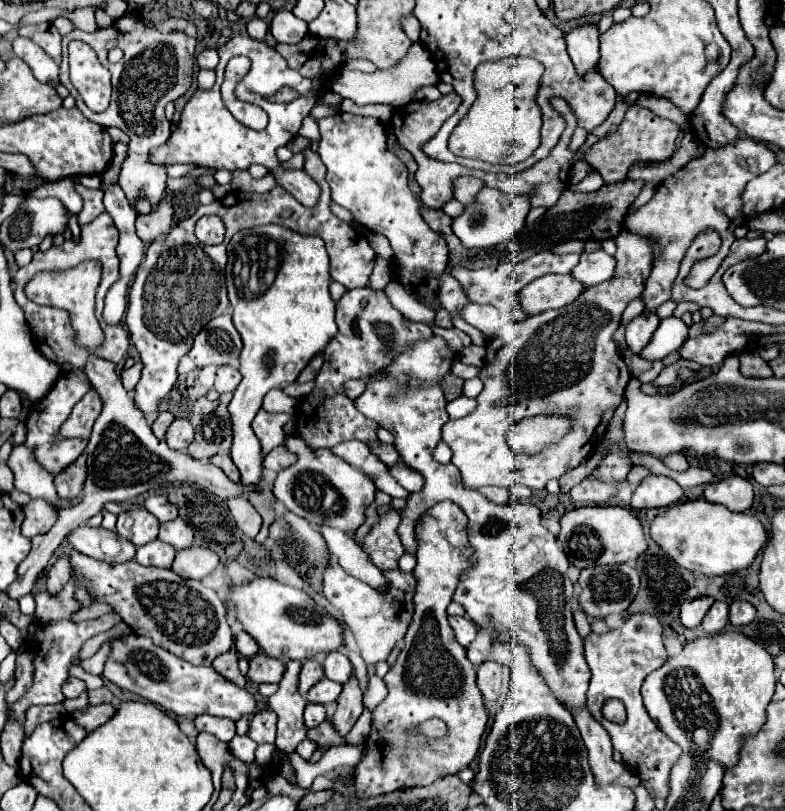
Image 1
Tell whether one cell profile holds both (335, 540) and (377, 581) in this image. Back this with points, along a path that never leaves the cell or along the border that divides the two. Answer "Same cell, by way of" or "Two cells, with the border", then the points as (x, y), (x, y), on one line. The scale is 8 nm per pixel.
Same cell, by way of (355, 563)

